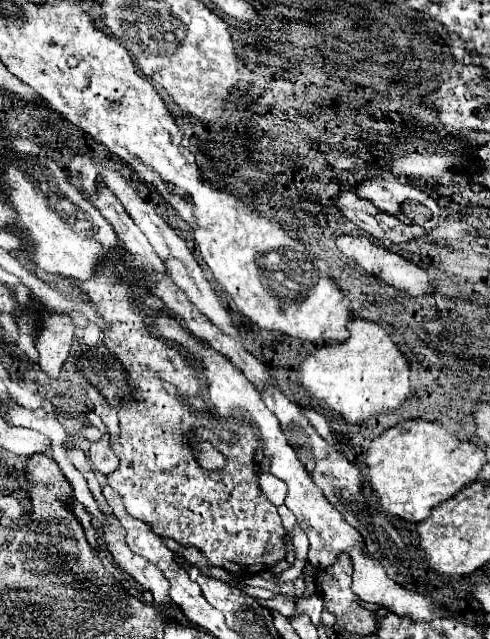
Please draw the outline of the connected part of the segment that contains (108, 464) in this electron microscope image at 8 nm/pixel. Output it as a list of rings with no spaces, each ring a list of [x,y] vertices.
[[[104,434],[98,442],[94,442],[90,446],[90,458],[92,458],[96,470],[102,474],[110,474],[110,472],[114,472],[114,468],[118,468],[118,458],[114,456],[108,434]]]

